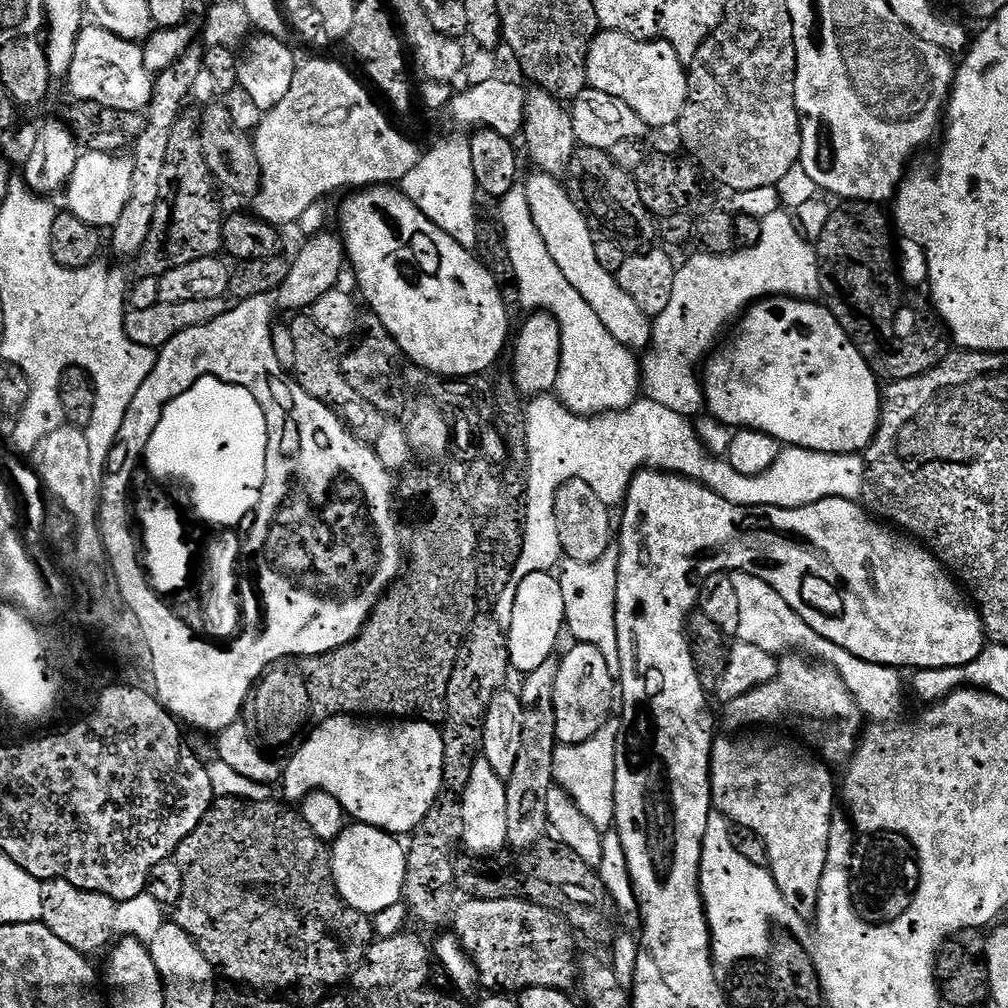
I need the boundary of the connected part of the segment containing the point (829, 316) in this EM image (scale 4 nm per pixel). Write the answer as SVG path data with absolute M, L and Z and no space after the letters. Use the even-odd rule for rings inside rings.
M769 296L755 304L748 305L746 311L739 317L736 328L736 348L717 347L711 353L706 367L702 372L702 389L704 391L704 403L707 411L715 420L721 420L733 430L751 430L765 432L768 436L779 440L781 445L793 448L809 448L815 452L842 452L845 454L860 454L867 448L874 438L876 428L880 425L880 394L881 381L875 372L862 358L862 354L854 346L854 342L842 330L840 323L834 318L834 314L823 303L811 300L798 300L790 296Z

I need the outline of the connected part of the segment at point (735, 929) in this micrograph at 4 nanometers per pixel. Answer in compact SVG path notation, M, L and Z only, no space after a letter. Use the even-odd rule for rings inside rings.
M710 818L700 859L700 896L708 914L708 931L712 936L712 958L717 965L739 965L763 957L772 945L768 927L775 916L786 912L786 905L768 868L746 862L730 842L730 824L724 818Z

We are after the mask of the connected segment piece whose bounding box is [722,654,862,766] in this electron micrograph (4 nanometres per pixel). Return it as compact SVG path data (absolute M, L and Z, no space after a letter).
M784 654L779 657L776 673L770 682L742 694L742 698L734 698L729 704L723 705L725 729L756 730L759 724L765 724L768 730L784 730L789 728L807 747L813 749L817 756L829 766L847 765L856 751L858 737L862 732L862 715L856 700L845 682L832 668L820 662L813 662L800 654Z

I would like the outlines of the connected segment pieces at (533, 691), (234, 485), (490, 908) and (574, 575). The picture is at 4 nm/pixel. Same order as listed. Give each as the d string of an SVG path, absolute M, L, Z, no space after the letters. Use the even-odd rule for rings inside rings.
M548 659L538 666L538 670L523 677L524 685L518 688L522 714L522 747L514 761L514 772L506 781L506 826L508 844L527 850L537 841L545 839L549 831L546 814L546 794L554 787L552 766L558 747L556 739L556 719L554 718L554 682L560 669L560 661Z
M196 356L196 380L192 380L188 388L180 388L176 396L168 396L168 400L160 404L160 420L156 420L156 428L148 432L144 448L136 452L132 476L128 476L128 484L124 484L124 520L128 520L130 524L136 520L136 512L148 510L148 492L158 486L158 480L172 482L172 479L178 478L178 482L184 484L182 490L186 492L185 497L191 504L191 511L196 511L198 519L205 520L208 526L240 526L236 524L242 523L244 519L247 521L264 498L264 448L264 420L252 396L244 390L210 380L208 368L200 368L200 356Z
M468 898L465 904L455 905L454 935L475 964L479 983L488 990L503 990L508 994L519 993L525 988L571 989L574 984L574 936L568 925L557 912L546 910L533 900L512 899Z
M604 558L594 564L580 564L576 560L565 559L562 564L564 573L558 579L562 586L564 614L569 629L580 628L588 632L587 643L594 646L606 658L610 665L619 665L618 642L616 641L616 562L612 558Z

